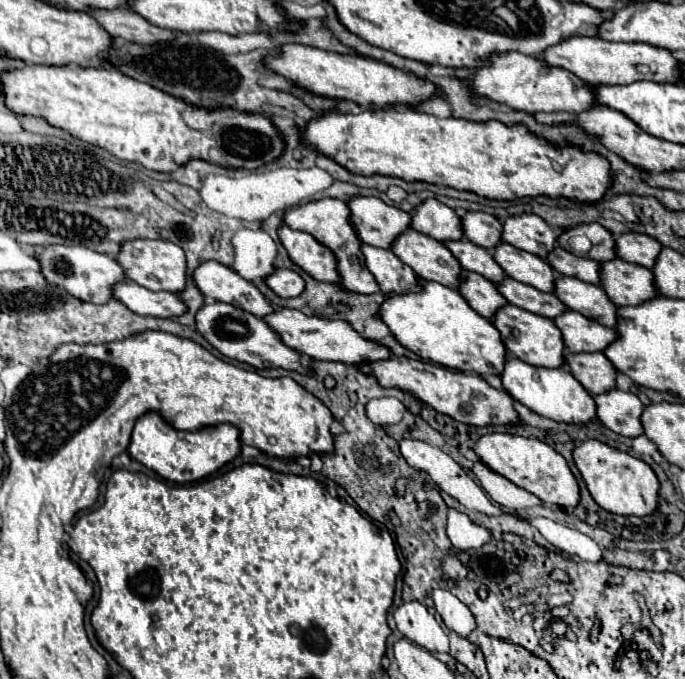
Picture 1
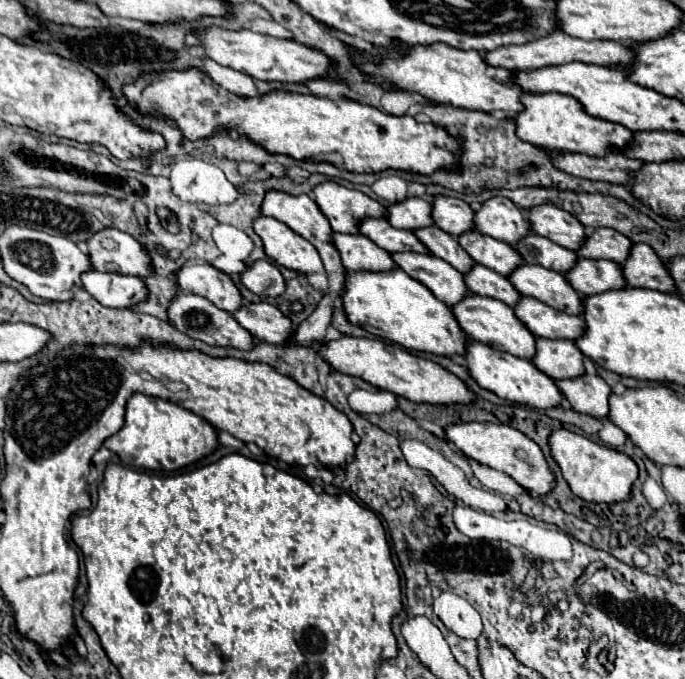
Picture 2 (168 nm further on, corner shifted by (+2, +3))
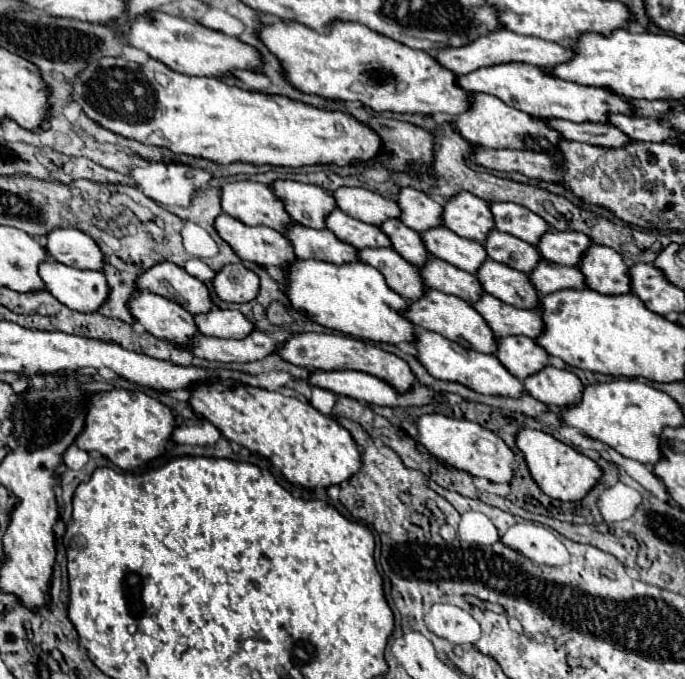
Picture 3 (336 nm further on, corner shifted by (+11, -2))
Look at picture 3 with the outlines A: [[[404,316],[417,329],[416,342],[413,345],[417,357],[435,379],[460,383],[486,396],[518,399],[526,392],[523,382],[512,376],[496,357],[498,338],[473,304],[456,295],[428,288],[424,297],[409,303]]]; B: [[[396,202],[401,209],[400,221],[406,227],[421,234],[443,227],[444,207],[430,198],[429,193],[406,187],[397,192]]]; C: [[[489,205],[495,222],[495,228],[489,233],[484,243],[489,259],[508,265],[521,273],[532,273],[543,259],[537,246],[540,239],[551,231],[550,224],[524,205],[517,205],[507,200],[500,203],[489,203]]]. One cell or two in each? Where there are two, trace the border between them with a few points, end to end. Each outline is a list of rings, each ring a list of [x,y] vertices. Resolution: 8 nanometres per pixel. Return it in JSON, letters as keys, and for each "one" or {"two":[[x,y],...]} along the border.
{"A":{"two":[[417,329],[426,328],[439,332],[467,348],[477,352],[494,354]]},"B":"one","C":{"two":[[495,228],[509,232],[536,246]]}}

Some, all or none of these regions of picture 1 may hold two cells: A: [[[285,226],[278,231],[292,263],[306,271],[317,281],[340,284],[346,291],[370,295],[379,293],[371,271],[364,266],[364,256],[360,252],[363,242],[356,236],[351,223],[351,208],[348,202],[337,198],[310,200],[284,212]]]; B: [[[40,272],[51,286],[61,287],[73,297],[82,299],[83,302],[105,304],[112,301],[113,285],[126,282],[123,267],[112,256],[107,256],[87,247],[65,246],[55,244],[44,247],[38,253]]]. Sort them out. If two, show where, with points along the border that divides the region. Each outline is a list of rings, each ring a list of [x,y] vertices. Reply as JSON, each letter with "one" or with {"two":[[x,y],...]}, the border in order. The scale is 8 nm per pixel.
{"A":{"two":[[286,225],[310,232],[334,254],[340,283]]},"B":"one"}

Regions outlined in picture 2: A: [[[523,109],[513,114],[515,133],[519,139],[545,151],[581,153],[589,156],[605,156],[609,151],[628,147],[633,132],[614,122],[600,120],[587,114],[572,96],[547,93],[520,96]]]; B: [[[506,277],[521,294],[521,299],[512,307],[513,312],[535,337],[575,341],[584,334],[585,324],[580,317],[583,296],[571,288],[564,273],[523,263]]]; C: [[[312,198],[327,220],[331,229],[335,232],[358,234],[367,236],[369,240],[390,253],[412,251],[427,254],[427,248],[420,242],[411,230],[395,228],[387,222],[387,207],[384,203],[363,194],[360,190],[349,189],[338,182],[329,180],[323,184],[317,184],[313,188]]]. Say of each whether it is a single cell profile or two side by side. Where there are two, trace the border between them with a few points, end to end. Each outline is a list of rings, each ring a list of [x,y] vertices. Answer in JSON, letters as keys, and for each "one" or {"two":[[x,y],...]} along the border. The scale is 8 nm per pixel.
{"A":"one","B":{"two":[[521,296],[526,295],[538,299],[560,311],[579,316]]},"C":{"two":[[384,218],[365,217],[361,219],[356,226],[358,232]]}}

